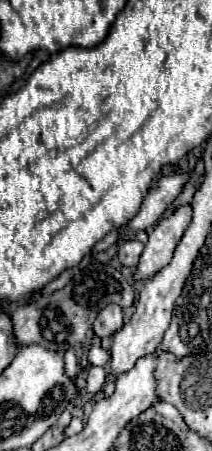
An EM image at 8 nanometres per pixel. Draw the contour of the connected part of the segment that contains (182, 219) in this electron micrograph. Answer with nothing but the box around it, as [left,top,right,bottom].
[135,203,191,279]

